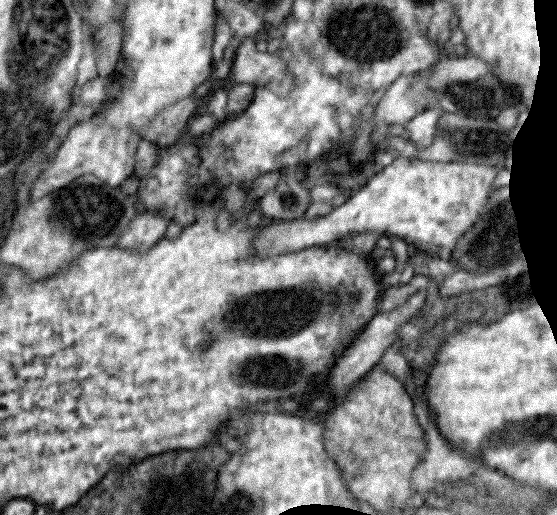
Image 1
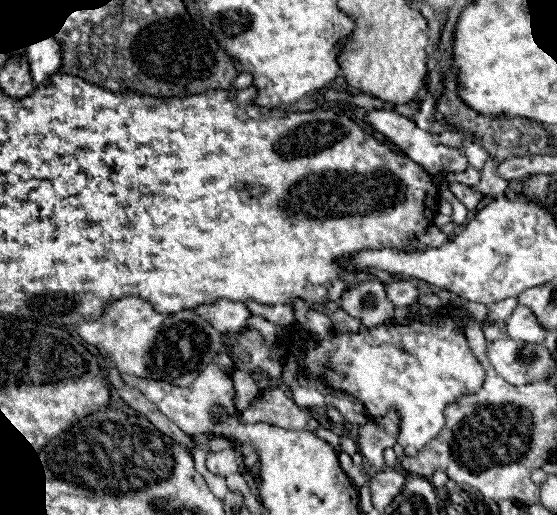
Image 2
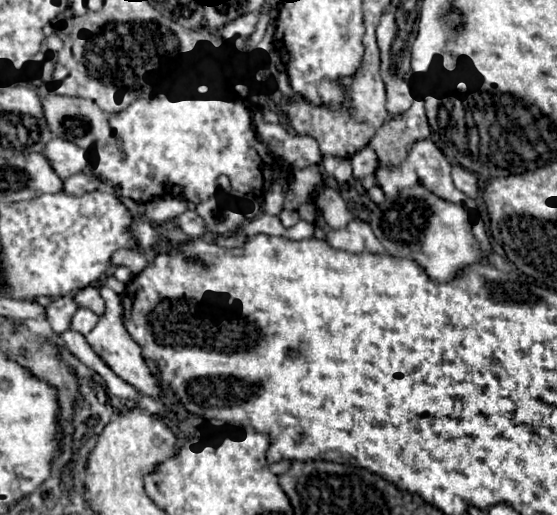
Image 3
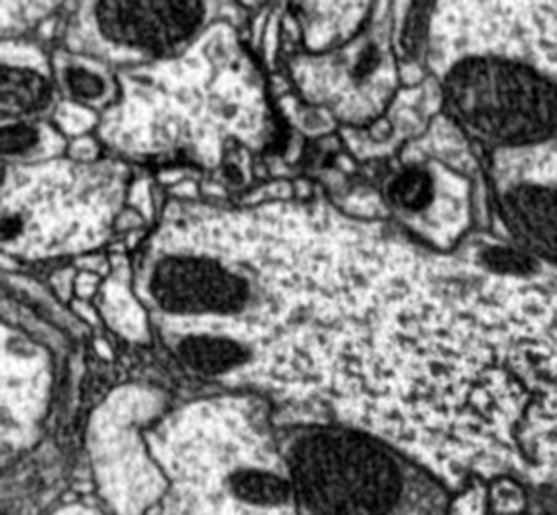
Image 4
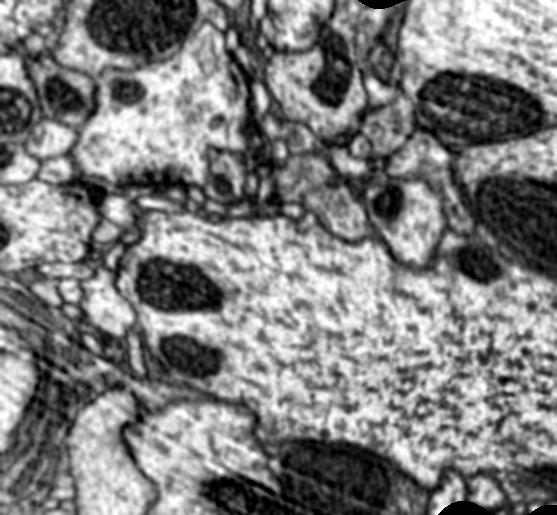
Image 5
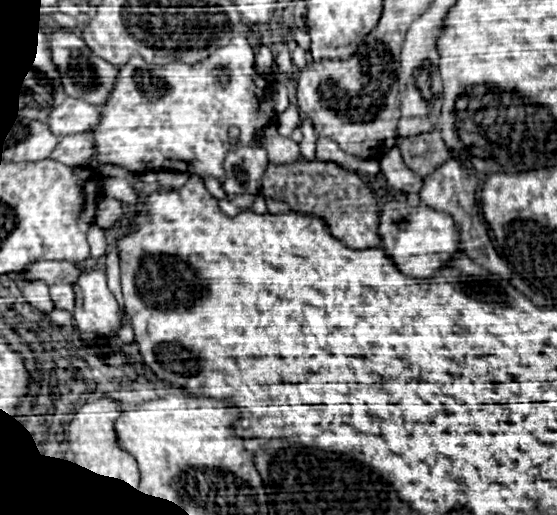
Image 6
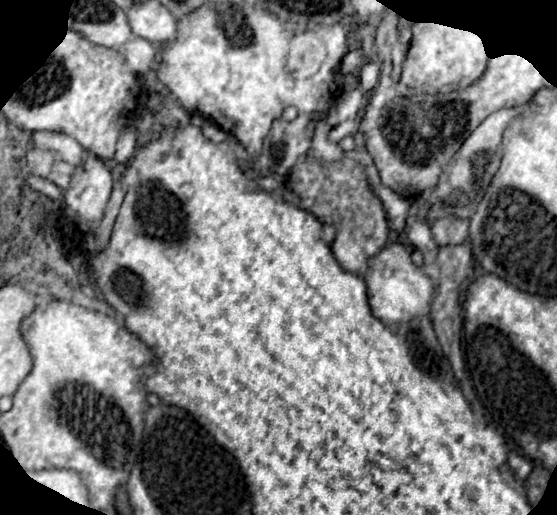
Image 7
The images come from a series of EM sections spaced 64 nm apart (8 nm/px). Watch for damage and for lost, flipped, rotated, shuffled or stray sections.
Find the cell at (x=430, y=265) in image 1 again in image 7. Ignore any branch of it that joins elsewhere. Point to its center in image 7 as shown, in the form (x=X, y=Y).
(x=39, y=162)

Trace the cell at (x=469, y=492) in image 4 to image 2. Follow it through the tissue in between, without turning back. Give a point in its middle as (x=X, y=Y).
(x=43, y=53)

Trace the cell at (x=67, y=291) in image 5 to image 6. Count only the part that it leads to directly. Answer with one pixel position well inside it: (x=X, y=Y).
(x=62, y=296)

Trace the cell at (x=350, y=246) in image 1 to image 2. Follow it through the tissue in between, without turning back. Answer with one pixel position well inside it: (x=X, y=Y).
(x=433, y=237)

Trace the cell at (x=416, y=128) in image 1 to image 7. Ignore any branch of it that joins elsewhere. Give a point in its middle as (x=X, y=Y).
(x=150, y=22)

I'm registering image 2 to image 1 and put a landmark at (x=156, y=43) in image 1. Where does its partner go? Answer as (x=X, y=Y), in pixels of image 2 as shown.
(x=290, y=488)

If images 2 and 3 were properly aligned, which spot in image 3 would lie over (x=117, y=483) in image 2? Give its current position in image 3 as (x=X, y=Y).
(x=506, y=106)

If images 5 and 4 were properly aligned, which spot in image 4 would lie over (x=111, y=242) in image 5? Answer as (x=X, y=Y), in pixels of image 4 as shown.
(x=125, y=231)

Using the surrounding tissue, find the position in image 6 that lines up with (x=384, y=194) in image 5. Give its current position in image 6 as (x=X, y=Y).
(x=407, y=214)

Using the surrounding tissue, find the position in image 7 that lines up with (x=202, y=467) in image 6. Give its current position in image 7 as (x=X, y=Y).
(x=97, y=395)

